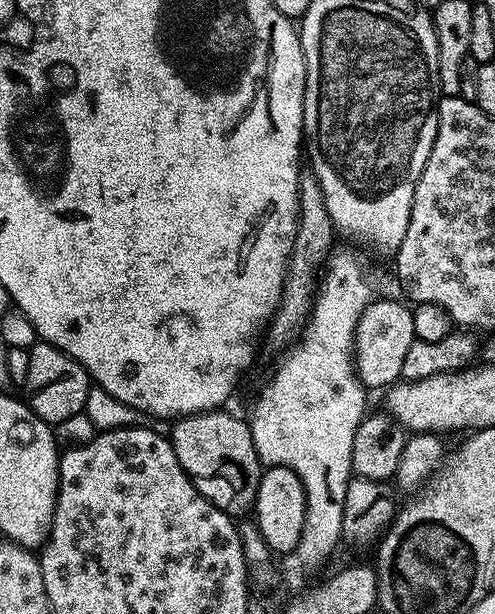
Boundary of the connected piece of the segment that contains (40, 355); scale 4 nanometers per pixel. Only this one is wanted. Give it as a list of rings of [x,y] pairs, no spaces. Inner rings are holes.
[[[37,342],[28,349],[30,366],[26,373],[23,391],[28,391],[26,403],[28,409],[38,418],[42,418],[49,426],[64,424],[83,413],[86,398],[93,388],[92,377],[74,358],[70,358],[62,350],[54,346]]]

